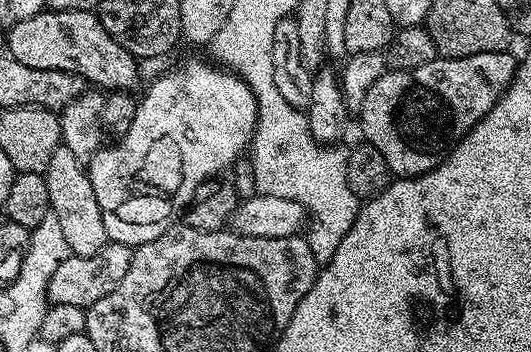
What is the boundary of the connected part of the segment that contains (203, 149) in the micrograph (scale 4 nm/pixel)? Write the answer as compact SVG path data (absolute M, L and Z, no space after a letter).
M192 59L158 76L149 85L144 100L137 102L134 121L126 134L119 136L113 147L101 146L87 164L94 197L98 197L98 209L102 209L102 225L106 225L111 242L135 249L146 241L154 241L177 222L176 203L180 209L187 208L203 183L219 176L216 175L219 171L227 172L249 150L256 131L254 93L239 75L208 63Z

